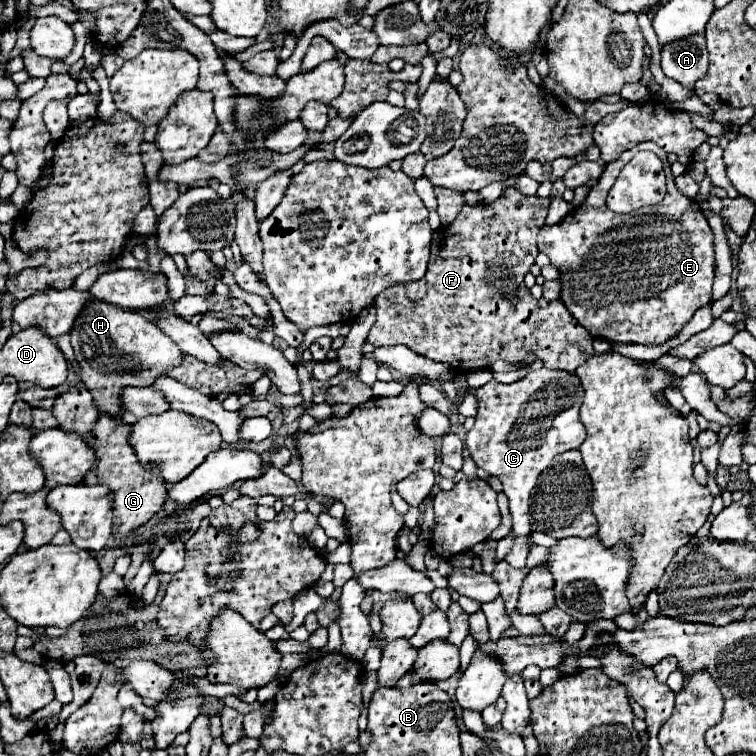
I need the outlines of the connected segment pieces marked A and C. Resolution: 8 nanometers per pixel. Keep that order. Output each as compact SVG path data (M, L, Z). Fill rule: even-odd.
M691 34L661 48L661 68L665 76L685 88L693 88L693 84L705 76L707 66L709 54L703 34Z
M539 368L513 384L499 384L491 380L489 384L481 386L475 396L479 398L479 412L475 416L475 426L467 434L467 450L479 468L503 482L503 492L509 498L515 536L513 548L505 560L513 568L525 568L531 532L529 492L537 484L537 476L557 454L583 444L585 428L579 420L583 388L575 374Z

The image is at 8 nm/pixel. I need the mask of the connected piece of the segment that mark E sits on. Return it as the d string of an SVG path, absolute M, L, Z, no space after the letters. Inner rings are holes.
M627 150L617 162L607 164L599 182L589 190L585 202L571 210L559 224L543 226L537 236L539 252L547 254L551 264L559 270L561 296L559 300L573 314L573 318L589 330L593 338L605 338L607 342L621 344L643 344L659 346L675 338L693 314L711 302L711 286L715 276L713 256L713 232L701 212L701 206L691 198L683 196L671 174L671 164L665 160L663 168L667 174L667 194L657 206L635 210L633 214L613 214L605 206L607 192L617 180L617 172L631 160L631 154L639 150Z

